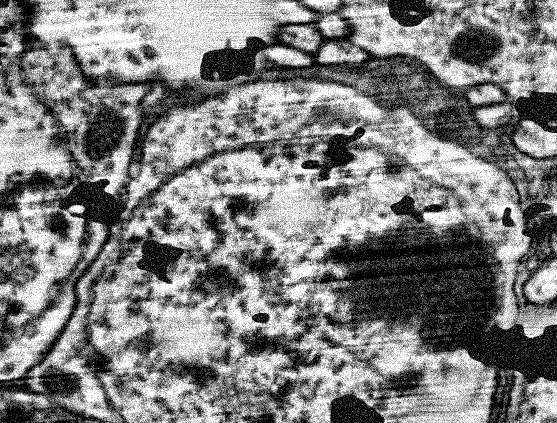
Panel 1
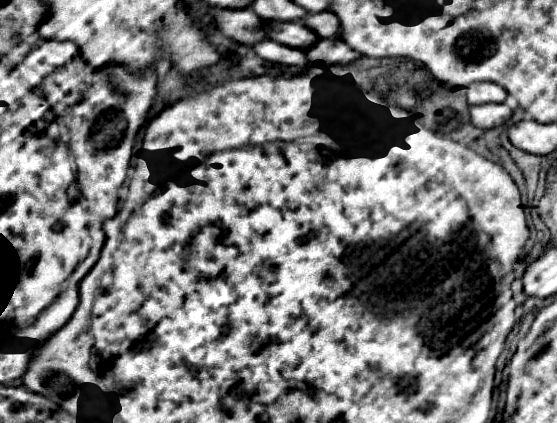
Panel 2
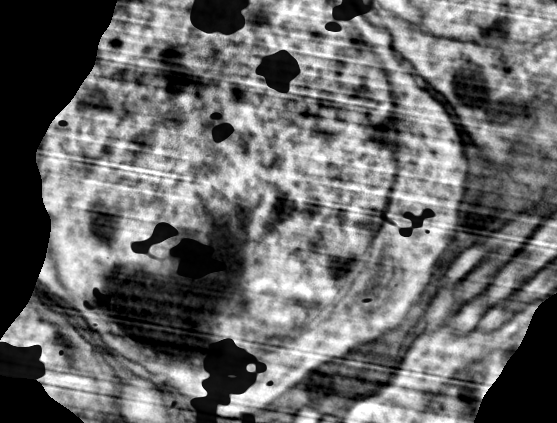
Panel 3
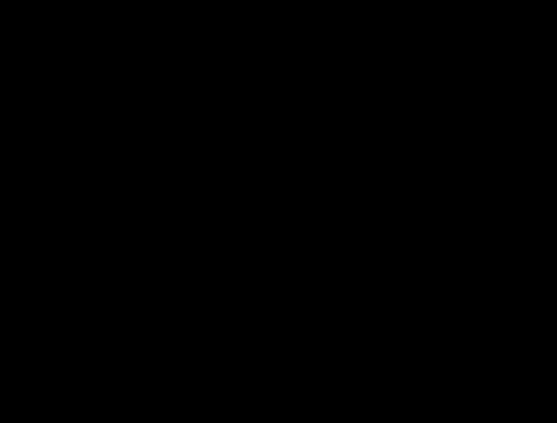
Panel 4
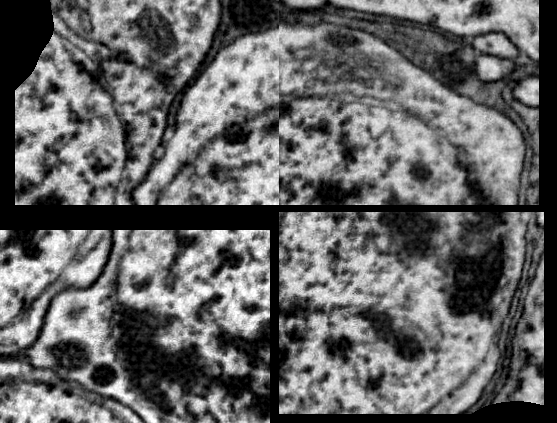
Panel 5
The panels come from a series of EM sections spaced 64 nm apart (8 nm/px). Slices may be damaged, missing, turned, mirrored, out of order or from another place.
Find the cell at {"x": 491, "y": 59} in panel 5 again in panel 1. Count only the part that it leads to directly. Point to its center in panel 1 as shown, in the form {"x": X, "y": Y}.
{"x": 490, "y": 117}

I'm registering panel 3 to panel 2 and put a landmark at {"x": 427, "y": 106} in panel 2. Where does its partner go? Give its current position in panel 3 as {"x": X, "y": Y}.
{"x": 340, "y": 376}

